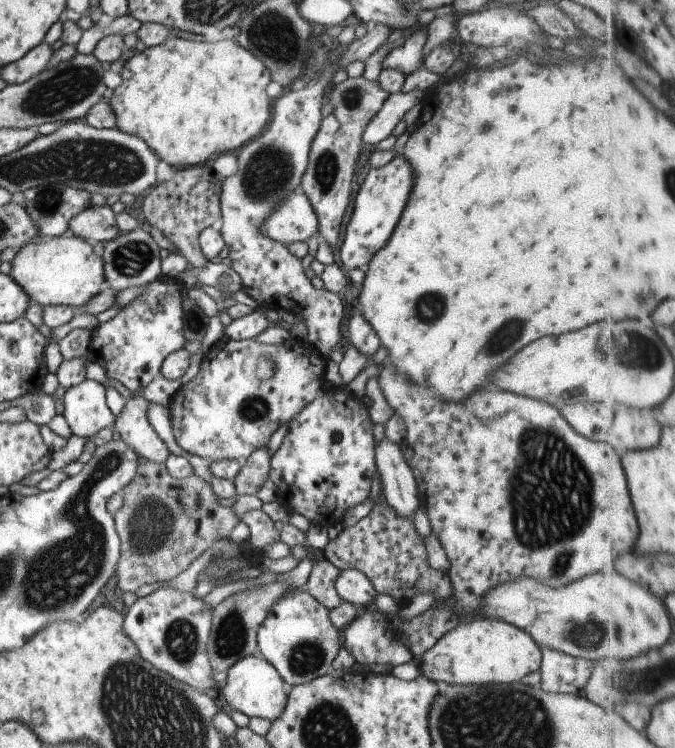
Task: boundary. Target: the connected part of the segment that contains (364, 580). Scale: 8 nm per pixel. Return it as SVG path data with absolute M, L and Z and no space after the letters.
M344 569L335 582L338 596L350 604L360 608L371 607L378 596L370 579L359 570Z

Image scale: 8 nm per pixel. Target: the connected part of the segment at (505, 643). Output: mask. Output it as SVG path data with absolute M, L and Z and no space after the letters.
M478 617L440 637L420 660L422 675L431 681L455 685L491 685L518 682L540 668L542 653L525 631L500 619Z

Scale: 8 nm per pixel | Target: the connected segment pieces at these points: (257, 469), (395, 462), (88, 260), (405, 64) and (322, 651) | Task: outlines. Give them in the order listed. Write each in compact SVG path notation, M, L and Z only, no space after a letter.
M268 447L255 450L242 461L240 472L234 480L237 494L257 494L269 478L271 456Z
M388 437L375 444L375 463L380 473L381 486L384 488L386 502L403 517L410 517L413 522L414 512L422 502L419 498L417 482L412 469L408 466L399 444L392 442Z
M72 231L59 237L46 237L22 245L11 264L10 276L28 294L30 300L42 307L64 305L83 308L106 285L102 257L94 254L92 246Z
M416 31L407 38L403 46L395 47L383 60L383 69L391 68L403 72L407 77L423 66L422 48L427 39L424 31Z
M303 587L294 589L291 593L284 593L268 611L267 617L257 628L257 652L276 668L278 674L290 686L312 682L332 670L332 662L342 646L342 632L330 620L329 610L322 606Z

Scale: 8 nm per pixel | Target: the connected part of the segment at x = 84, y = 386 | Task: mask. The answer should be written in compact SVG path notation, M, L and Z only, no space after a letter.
M86 378L65 392L63 416L74 435L86 436L90 440L102 428L113 426L116 418L105 394L101 382Z

